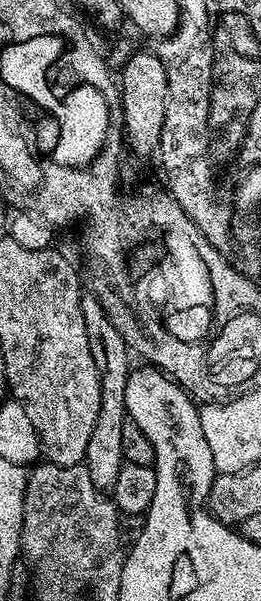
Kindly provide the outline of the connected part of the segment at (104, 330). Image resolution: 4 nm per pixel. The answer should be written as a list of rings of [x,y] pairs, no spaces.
[[[84,293],[81,312],[85,316],[89,352],[93,352],[93,364],[97,364],[97,376],[101,380],[101,409],[97,412],[97,424],[93,424],[93,436],[89,436],[85,465],[93,484],[97,484],[99,490],[111,492],[117,484],[117,472],[121,472],[124,464],[121,428],[129,421],[125,408],[125,384],[133,369],[132,363],[130,364],[133,354],[91,293]]]

